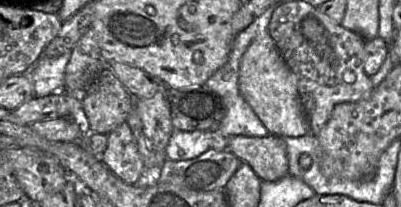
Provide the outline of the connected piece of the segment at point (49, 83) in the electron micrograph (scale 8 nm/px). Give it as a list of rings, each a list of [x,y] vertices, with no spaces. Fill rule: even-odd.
[[[71,51],[55,58],[40,57],[28,71],[34,82],[35,96],[46,97],[62,92],[65,68],[70,60]]]

